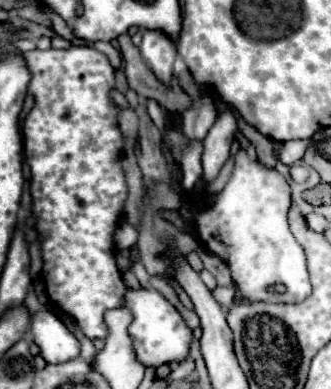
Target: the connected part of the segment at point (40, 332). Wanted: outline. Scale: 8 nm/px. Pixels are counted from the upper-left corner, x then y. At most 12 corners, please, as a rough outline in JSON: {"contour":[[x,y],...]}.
{"contour":[[45,307],[31,335],[49,365],[81,353],[77,337]]}

